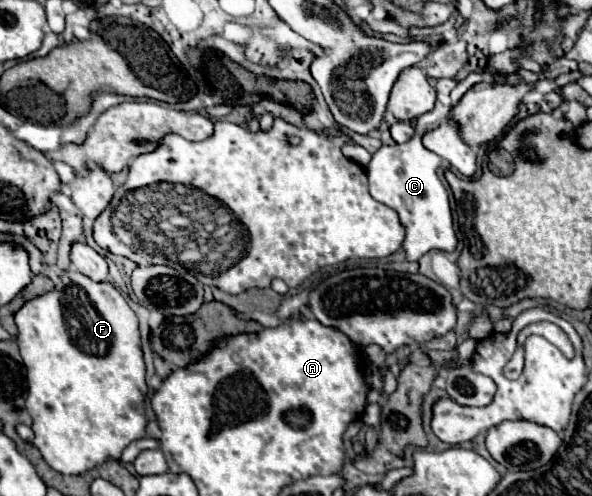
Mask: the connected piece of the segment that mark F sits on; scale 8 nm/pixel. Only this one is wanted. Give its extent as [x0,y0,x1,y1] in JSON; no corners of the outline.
[16,270,146,474]

